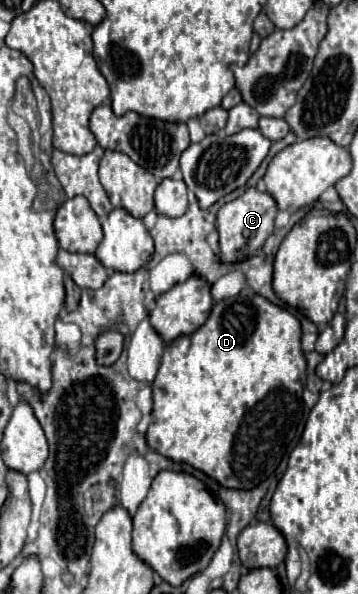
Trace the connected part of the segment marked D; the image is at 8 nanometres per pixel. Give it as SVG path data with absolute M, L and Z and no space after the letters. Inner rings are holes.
M246 291L246 293L240 293L232 299L224 299L220 303L214 305L210 317L206 319L206 323L196 329L192 335L180 335L178 339L174 339L166 349L164 349L164 355L162 355L162 361L160 361L160 369L158 369L158 375L154 379L154 419L146 431L146 439L148 439L148 445L152 449L156 449L158 453L166 455L168 459L174 459L174 461L184 461L200 471L204 471L206 475L214 477L220 485L224 487L234 487L234 489L252 489L256 487L260 481L268 479L278 463L282 461L282 457L290 451L292 447L292 441L296 437L296 431L298 431L298 425L304 417L304 401L302 401L302 391L304 391L304 383L302 383L302 375L306 375L306 357L304 357L304 351L300 347L300 337L302 337L302 329L300 329L300 321L290 313L286 311L284 307L278 307L274 303L270 303L266 297L254 293L254 291Z

